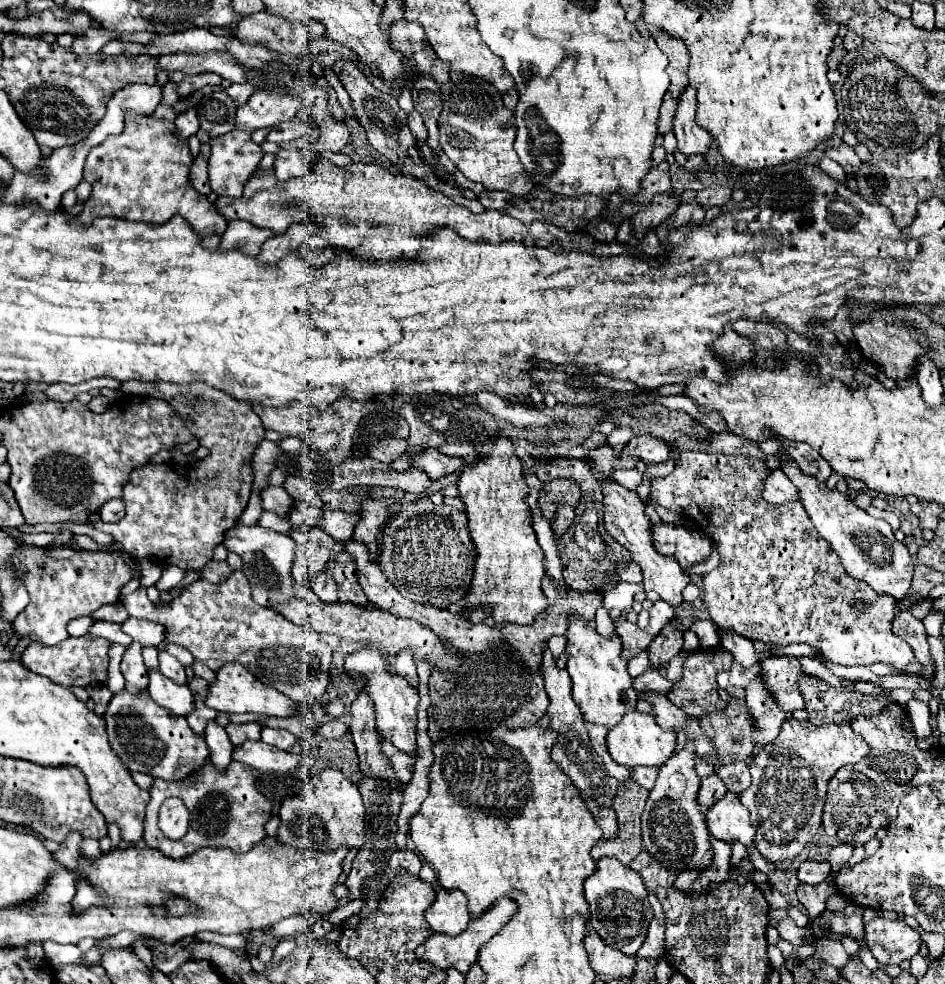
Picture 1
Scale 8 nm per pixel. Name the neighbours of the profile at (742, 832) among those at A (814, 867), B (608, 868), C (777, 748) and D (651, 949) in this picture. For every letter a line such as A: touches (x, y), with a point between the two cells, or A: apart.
A: apart
B: apart
C: touches (749, 818)
D: apart

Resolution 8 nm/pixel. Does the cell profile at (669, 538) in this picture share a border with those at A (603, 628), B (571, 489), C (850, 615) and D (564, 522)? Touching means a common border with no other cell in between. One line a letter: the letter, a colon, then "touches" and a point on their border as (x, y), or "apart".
A: apart
B: apart
C: touches (705, 534)
D: apart

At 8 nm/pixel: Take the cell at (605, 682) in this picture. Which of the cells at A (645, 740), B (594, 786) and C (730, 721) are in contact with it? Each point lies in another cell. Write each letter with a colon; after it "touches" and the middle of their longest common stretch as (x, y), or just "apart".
A: touches (621, 718)
B: touches (572, 694)
C: apart

